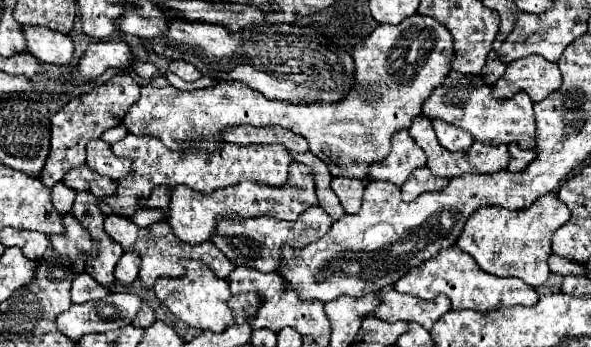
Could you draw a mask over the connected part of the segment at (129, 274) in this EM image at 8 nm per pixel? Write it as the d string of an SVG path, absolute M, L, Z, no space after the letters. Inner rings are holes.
M137 251L123 253L123 257L115 265L117 283L123 283L123 285L133 283L137 279L137 275L139 275L139 265L141 265L141 259L139 259Z

